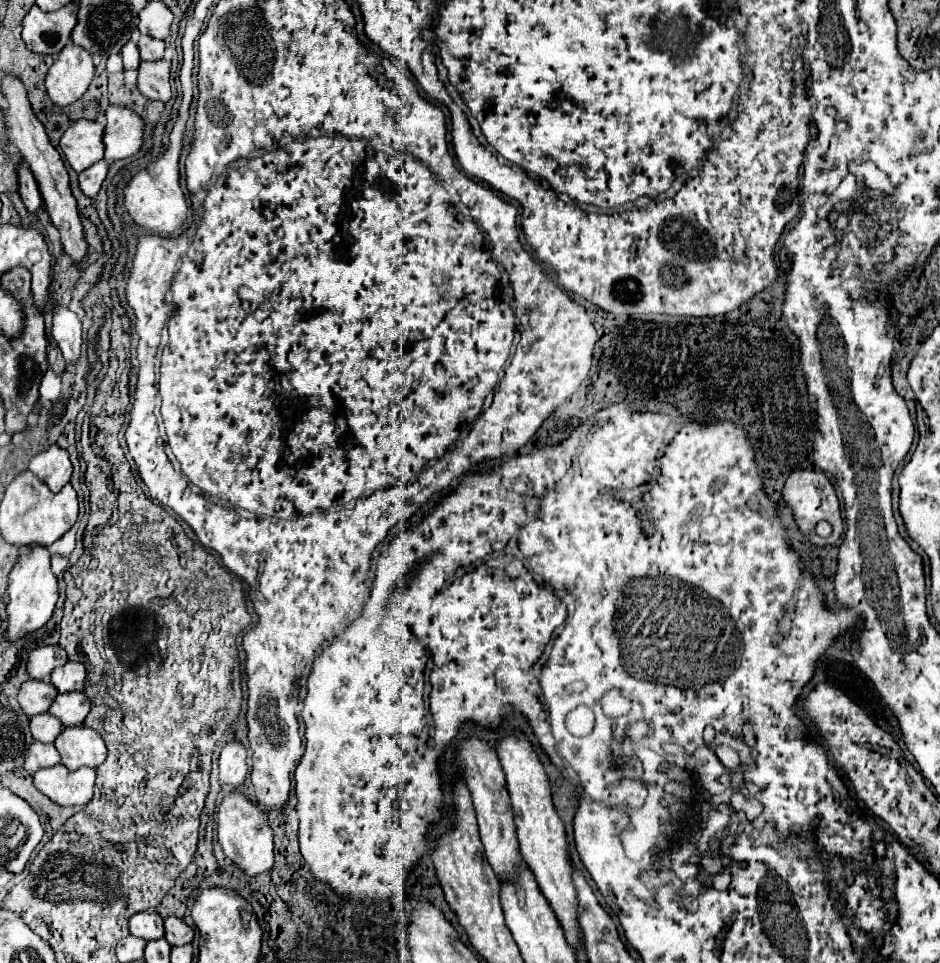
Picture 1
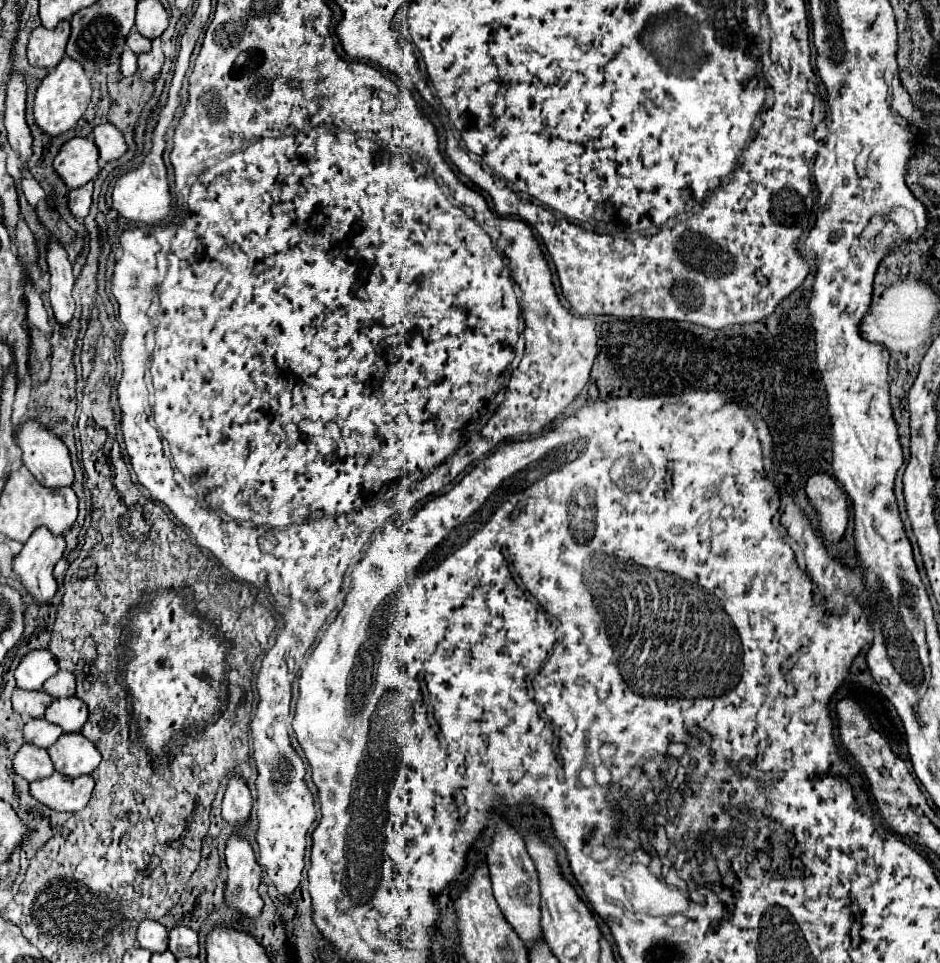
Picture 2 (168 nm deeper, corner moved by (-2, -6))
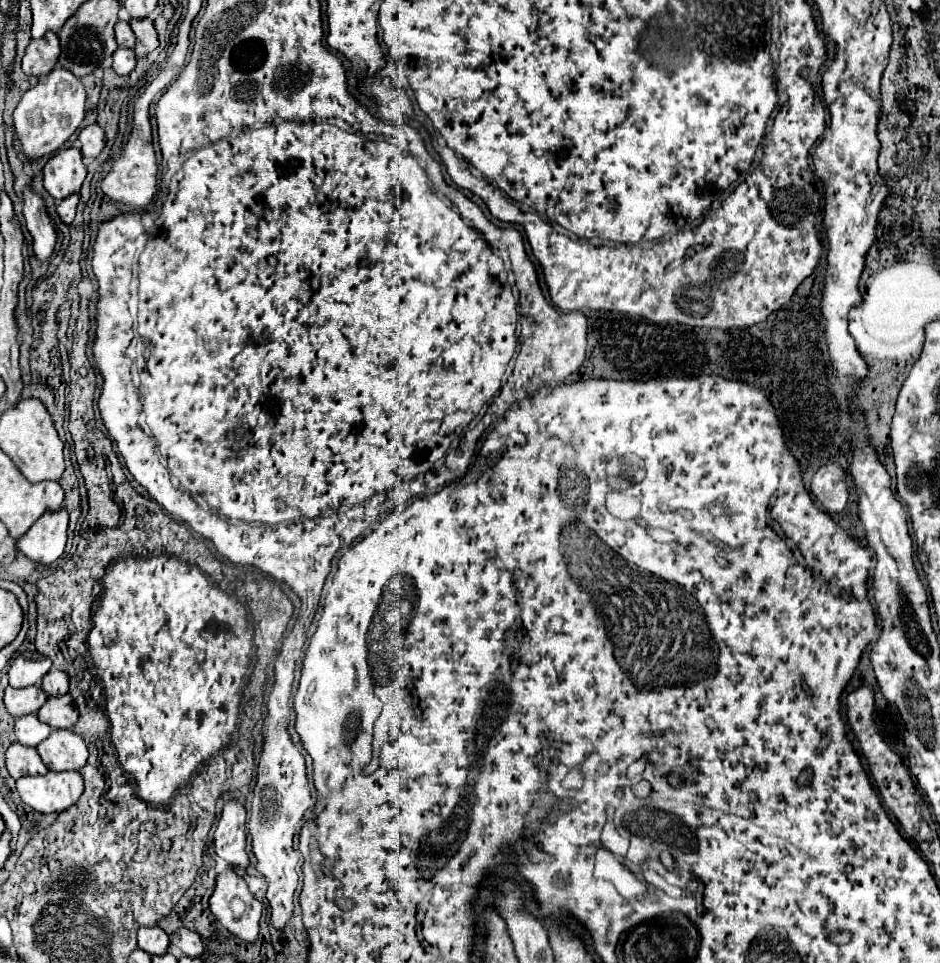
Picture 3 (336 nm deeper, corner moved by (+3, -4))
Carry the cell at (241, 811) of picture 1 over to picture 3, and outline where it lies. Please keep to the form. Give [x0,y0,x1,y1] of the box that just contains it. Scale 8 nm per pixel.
[209,869,263,943]

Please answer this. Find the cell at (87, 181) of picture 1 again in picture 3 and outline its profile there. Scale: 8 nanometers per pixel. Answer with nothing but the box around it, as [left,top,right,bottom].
[57,195,79,225]

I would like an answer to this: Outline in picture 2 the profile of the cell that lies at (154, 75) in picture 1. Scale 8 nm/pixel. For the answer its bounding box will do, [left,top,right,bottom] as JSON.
[138,39,164,85]

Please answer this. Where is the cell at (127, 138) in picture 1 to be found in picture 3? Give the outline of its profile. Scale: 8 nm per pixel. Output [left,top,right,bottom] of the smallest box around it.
[77,123,105,159]

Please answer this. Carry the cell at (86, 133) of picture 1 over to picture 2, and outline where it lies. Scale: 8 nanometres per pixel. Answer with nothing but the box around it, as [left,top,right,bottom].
[54,137,100,189]

